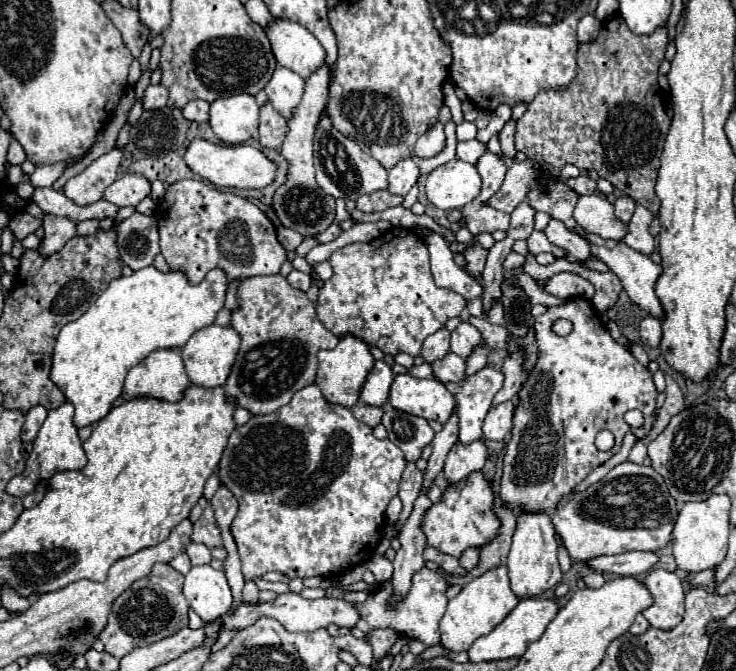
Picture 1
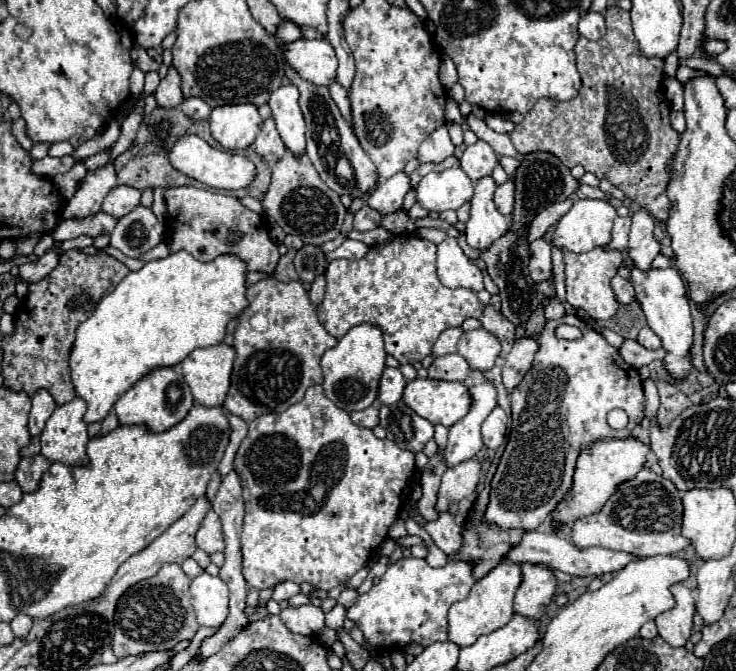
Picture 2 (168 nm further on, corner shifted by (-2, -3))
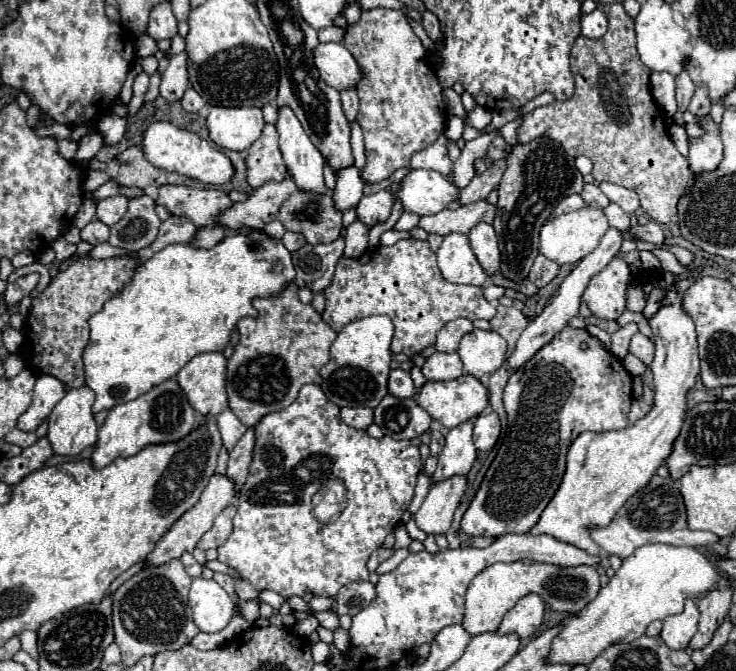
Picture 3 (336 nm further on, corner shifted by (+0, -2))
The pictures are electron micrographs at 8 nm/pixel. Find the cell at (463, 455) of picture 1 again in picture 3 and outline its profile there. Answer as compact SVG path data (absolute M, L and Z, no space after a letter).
M451 477L449 481L441 481L441 485L433 485L421 509L415 513L417 527L427 535L447 533L465 487L465 477Z

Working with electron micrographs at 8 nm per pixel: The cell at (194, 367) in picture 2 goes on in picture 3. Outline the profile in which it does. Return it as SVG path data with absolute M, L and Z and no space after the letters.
M201 353L193 357L177 375L177 383L183 389L189 405L203 417L213 419L229 407L227 391L225 391L225 367L227 367L227 359L223 357L223 353Z

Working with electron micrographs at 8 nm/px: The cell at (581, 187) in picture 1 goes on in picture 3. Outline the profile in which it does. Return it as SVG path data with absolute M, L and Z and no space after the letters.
M587 185L587 187L581 191L581 197L585 199L585 203L587 203L589 207L597 207L597 209L603 209L603 207L607 207L607 205L611 203L597 185Z

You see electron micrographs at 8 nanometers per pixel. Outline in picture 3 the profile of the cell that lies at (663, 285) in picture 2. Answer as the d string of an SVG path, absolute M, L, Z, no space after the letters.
M663 273L659 285L667 289L667 297L663 301L663 307L657 311L657 315L651 317L649 325L653 329L653 341L655 341L655 359L649 365L653 371L653 383L655 383L655 397L653 397L653 407L651 411L639 419L637 423L621 429L621 431L607 431L607 433L581 433L569 447L567 451L567 469L561 479L561 485L545 511L541 513L537 525L531 529L531 535L551 535L557 541L569 543L573 547L579 547L587 551L589 555L601 555L601 547L591 539L589 531L593 527L607 527L615 513L625 505L625 501L641 491L655 471L667 461L667 457L673 451L673 441L679 437L679 431L683 427L683 419L687 415L687 391L697 383L699 377L699 357L697 357L697 337L695 337L695 325L691 317L681 309L681 297L673 283L679 281L681 275L673 273Z

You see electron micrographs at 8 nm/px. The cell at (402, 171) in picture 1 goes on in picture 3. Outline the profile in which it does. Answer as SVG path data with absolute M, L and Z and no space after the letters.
M379 191L371 195L363 195L363 199L357 205L357 219L365 223L367 227L373 227L377 223L385 223L391 215L393 207L393 195L391 191Z

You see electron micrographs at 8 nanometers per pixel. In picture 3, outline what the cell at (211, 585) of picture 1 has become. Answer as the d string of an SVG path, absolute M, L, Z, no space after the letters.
M193 579L189 591L189 605L193 609L195 625L205 633L225 629L225 625L233 617L231 597L213 579Z

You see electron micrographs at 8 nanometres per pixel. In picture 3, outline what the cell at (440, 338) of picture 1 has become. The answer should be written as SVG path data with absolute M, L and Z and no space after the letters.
M453 319L449 321L439 333L437 333L437 351L443 353L453 353L459 347L459 341L465 333L469 333L473 329L473 323L469 319Z

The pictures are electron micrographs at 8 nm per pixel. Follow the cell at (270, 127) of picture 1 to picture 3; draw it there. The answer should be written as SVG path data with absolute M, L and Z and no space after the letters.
M275 125L263 127L261 137L249 147L245 165L247 165L247 183L253 189L259 189L267 181L283 181L289 175L277 145Z

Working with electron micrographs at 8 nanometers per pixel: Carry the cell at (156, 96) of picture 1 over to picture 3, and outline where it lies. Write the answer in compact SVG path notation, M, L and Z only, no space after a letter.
M183 51L169 59L169 67L161 75L161 97L167 99L169 103L179 101L187 87L189 87L187 53Z

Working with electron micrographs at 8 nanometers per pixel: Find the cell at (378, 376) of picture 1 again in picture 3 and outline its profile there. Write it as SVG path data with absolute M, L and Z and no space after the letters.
M393 369L389 375L389 393L395 397L415 397L415 385L409 371Z

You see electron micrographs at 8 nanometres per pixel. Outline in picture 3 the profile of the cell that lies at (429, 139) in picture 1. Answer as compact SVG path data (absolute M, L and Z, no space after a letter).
M441 135L433 145L417 151L411 157L411 169L431 169L431 171L441 173L443 177L449 177L453 163L447 155L447 137Z

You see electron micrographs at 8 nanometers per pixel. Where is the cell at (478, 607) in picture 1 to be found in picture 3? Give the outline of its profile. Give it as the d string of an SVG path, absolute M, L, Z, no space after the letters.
M493 563L485 567L469 585L467 603L465 603L465 619L463 625L469 635L479 635L485 631L495 631L505 617L507 611L515 607L515 603L529 595L537 593L551 611L559 613L579 613L589 601L597 597L601 589L599 573L595 567L579 565L579 567L557 567L547 563Z

